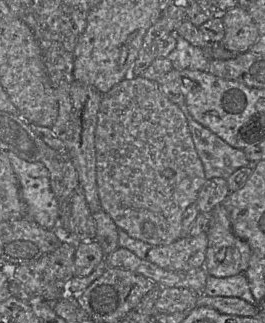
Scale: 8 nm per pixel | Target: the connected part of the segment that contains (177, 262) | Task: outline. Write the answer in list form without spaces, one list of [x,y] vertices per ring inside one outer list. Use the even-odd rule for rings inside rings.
[[[206,233],[183,236],[163,246],[152,246],[146,259],[170,271],[204,269],[208,239]]]

